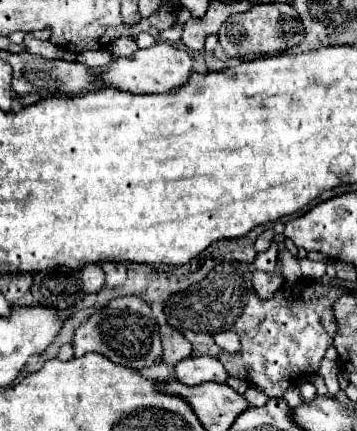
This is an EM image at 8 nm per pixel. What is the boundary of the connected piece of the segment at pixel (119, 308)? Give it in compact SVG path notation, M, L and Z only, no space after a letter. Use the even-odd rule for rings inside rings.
M139 296L115 298L105 308L93 312L85 322L79 324L73 336L75 356L97 352L107 356L115 364L141 370L145 366L161 362L161 340L157 328L159 324L151 316L151 308L143 298Z

